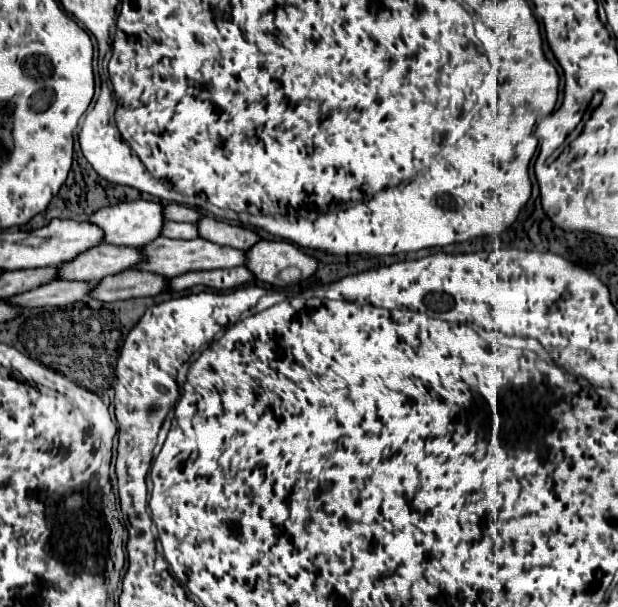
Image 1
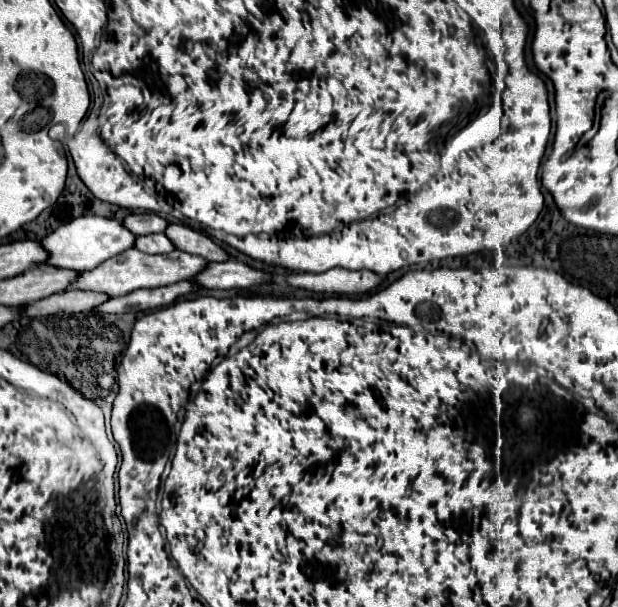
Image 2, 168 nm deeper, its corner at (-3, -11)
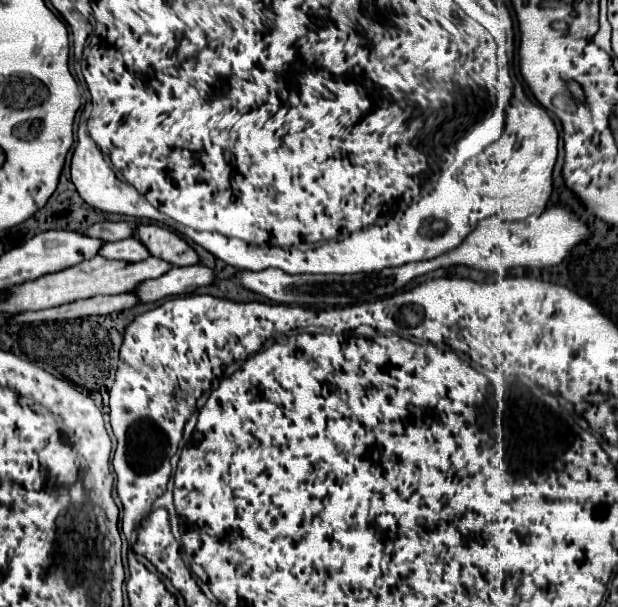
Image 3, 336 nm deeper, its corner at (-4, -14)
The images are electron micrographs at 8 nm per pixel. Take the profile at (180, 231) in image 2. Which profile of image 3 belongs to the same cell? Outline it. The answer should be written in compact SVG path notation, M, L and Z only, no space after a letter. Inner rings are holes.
M138 224L134 228L132 238L140 240L150 256L170 262L172 266L192 266L198 264L198 254L192 250L192 246L186 244L176 232L156 226L156 224Z

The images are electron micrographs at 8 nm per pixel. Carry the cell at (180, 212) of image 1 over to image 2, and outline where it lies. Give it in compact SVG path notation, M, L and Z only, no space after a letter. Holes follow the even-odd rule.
M135 213L123 219L123 223L135 233L135 235L149 235L149 233L163 233L169 225L167 219L155 215L155 213Z

